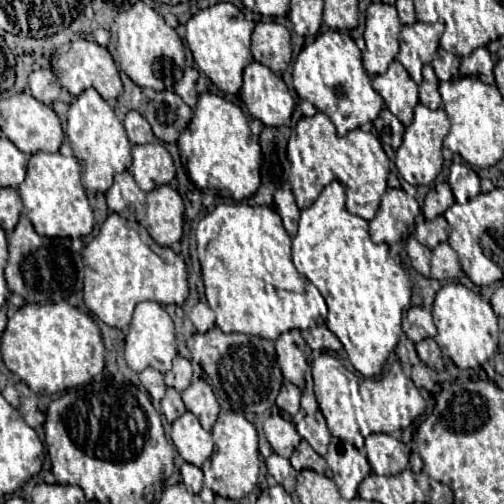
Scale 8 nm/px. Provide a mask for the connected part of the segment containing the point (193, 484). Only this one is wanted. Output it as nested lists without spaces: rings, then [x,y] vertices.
[[[184,463],[184,465],[182,465],[182,469],[180,469],[180,473],[182,473],[182,481],[184,481],[184,485],[186,485],[190,491],[200,493],[200,489],[202,489],[202,485],[204,485],[202,469],[200,469],[200,467],[196,467],[196,465]]]

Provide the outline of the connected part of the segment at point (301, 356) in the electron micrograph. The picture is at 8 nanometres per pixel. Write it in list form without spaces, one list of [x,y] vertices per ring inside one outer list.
[[[292,329],[276,341],[276,357],[282,369],[284,381],[304,389],[304,373],[309,368],[304,350],[306,342],[300,330]]]

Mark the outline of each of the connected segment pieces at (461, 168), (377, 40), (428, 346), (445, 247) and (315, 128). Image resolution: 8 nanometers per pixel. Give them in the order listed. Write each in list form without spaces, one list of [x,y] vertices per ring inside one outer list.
[[[454,163],[449,168],[448,184],[458,203],[466,203],[481,192],[480,177],[464,163]]]
[[[374,3],[366,9],[366,51],[364,51],[364,67],[370,77],[386,73],[388,65],[398,55],[398,35],[402,31],[402,23],[398,19],[398,11],[392,5]]]
[[[434,339],[420,341],[416,345],[416,351],[418,351],[418,357],[422,359],[422,363],[426,363],[430,369],[434,369],[434,371],[444,369],[444,359],[442,359],[442,353],[440,353],[440,349],[438,349]]]
[[[448,243],[438,245],[432,251],[432,279],[446,281],[454,279],[458,273],[460,273],[460,263],[454,249]]]
[[[318,111],[314,117],[302,117],[292,130],[287,144],[287,158],[288,181],[300,209],[310,207],[320,191],[336,179],[346,189],[348,211],[366,221],[374,219],[380,199],[388,188],[390,159],[372,133],[354,129],[348,135],[338,137],[332,121]]]

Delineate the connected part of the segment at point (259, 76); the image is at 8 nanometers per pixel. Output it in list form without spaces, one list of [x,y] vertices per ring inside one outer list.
[[[256,61],[244,69],[244,85],[239,96],[250,115],[268,127],[284,125],[296,104],[282,77]]]

